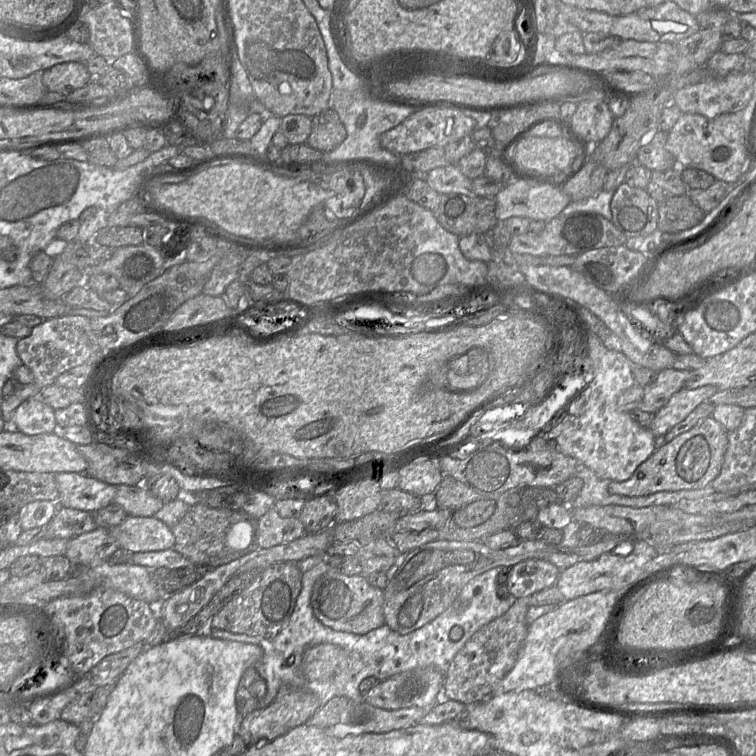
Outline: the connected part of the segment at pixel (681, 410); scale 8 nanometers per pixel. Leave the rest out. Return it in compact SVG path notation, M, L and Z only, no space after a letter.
M705 385L695 389L682 388L668 403L654 413L649 427L654 436L665 436L676 424L683 421L699 404L718 391L714 385Z

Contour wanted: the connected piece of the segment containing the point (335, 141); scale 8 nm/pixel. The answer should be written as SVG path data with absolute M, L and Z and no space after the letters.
M328 108L311 118L312 131L305 142L310 147L323 153L329 153L337 148L347 137L347 130L333 108Z

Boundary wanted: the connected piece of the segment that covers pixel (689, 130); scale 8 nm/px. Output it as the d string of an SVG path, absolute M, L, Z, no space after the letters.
M743 110L722 113L712 118L700 114L682 113L667 132L666 148L680 168L699 168L712 174L716 180L736 182L750 169L749 158L744 149L746 116Z

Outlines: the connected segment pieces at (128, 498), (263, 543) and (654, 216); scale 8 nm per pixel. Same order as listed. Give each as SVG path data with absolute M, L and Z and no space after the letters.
M117 486L113 503L124 509L128 516L153 517L164 503L149 494L142 486Z
M274 507L257 519L255 547L271 548L299 539L306 534L299 518L281 517Z
M623 182L610 202L612 223L627 238L653 233L658 228L658 202L646 189Z

